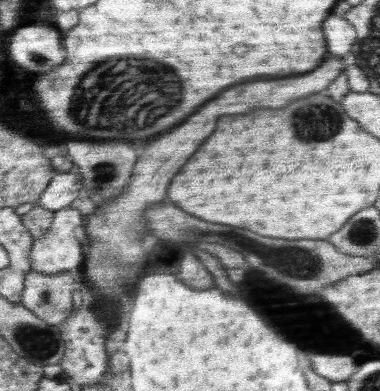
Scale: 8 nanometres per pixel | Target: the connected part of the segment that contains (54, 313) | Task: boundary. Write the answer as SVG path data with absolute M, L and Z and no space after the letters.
M30 270L24 278L21 306L52 326L61 325L73 310L75 278L67 272L42 274Z

